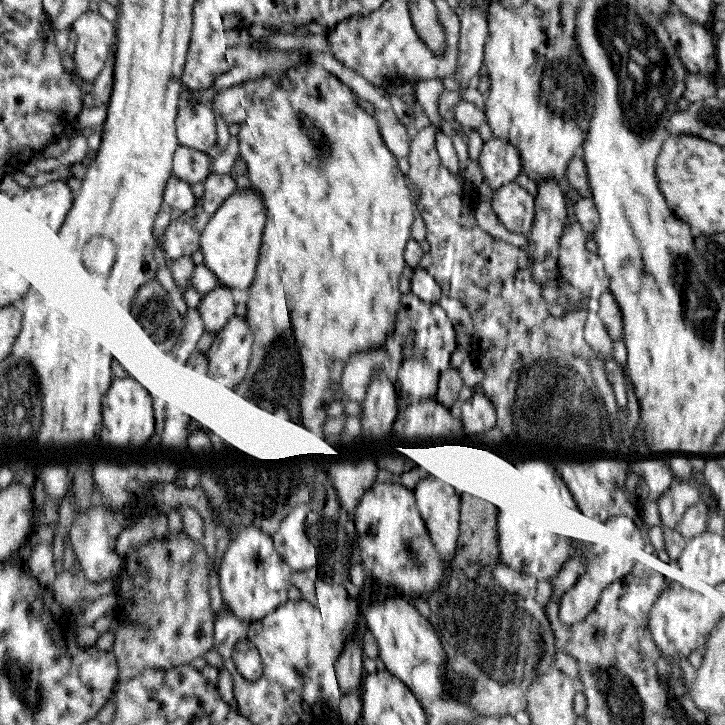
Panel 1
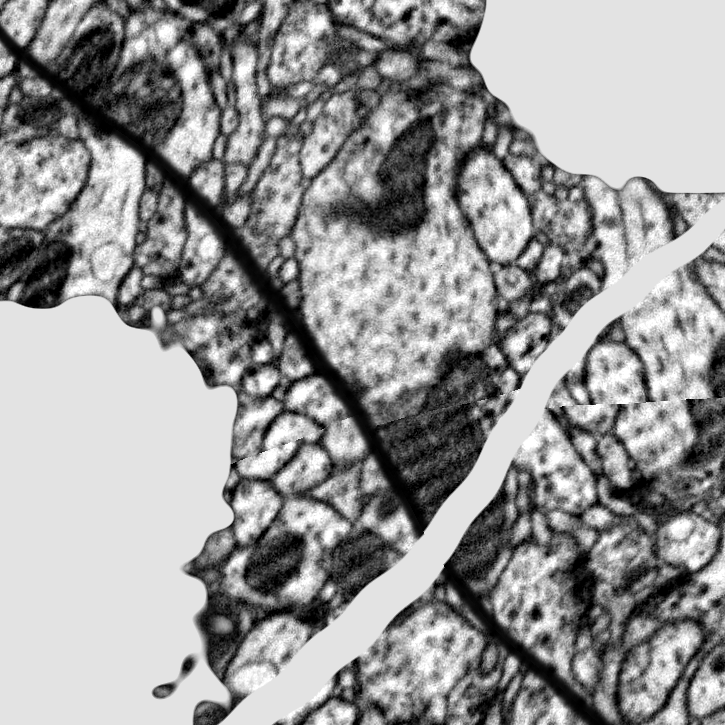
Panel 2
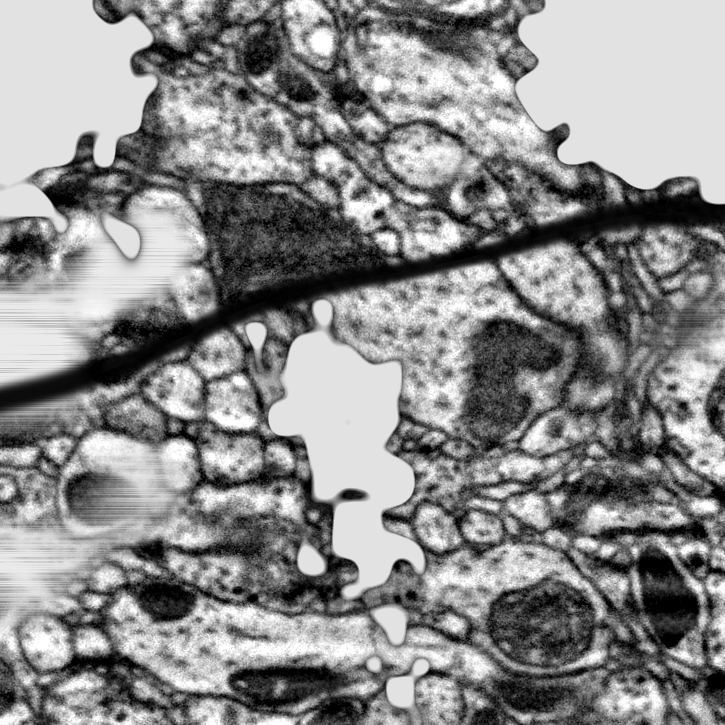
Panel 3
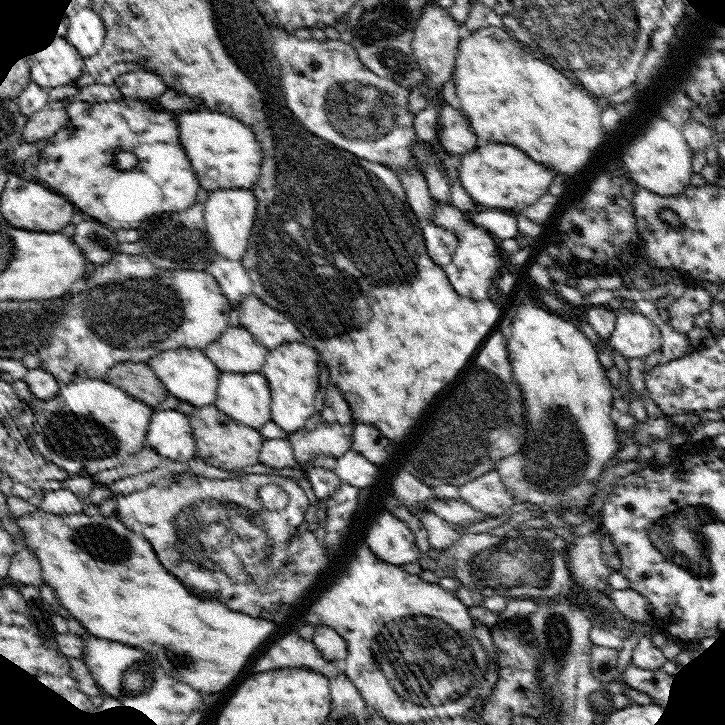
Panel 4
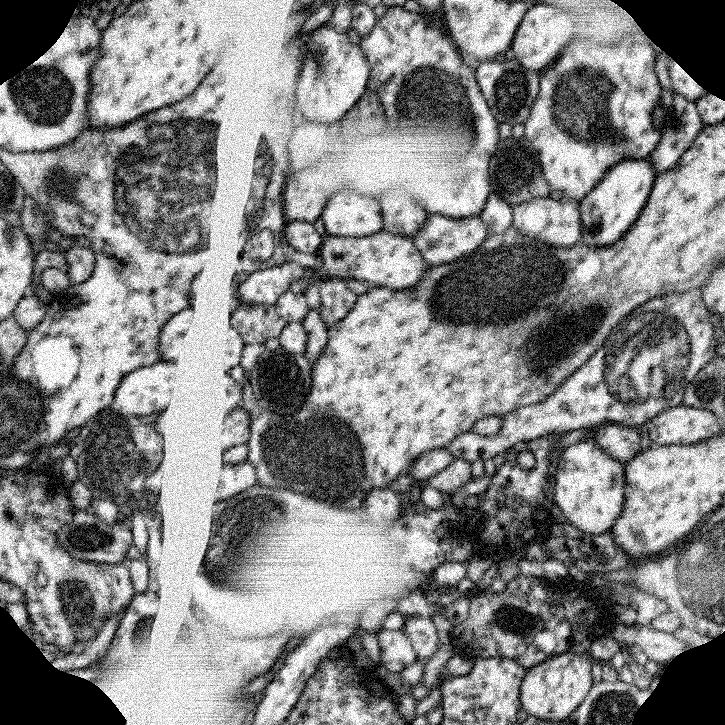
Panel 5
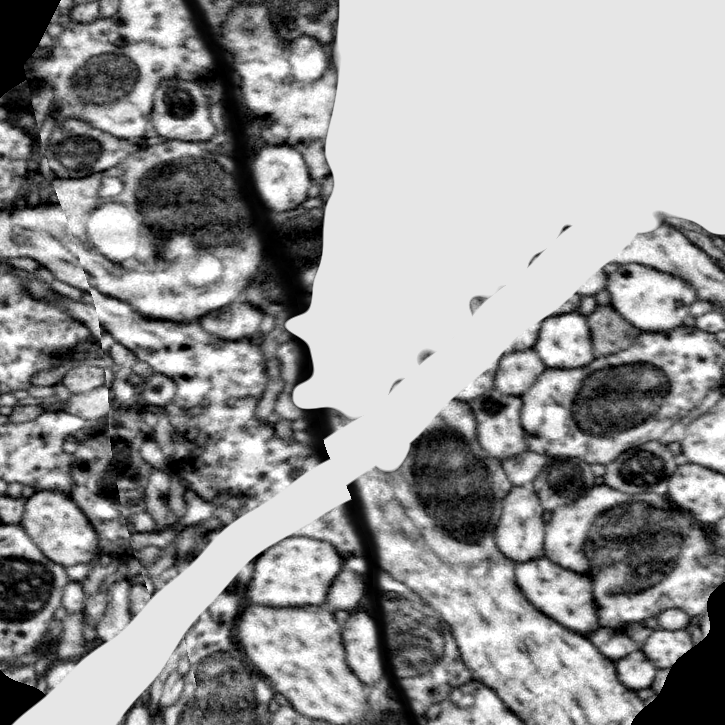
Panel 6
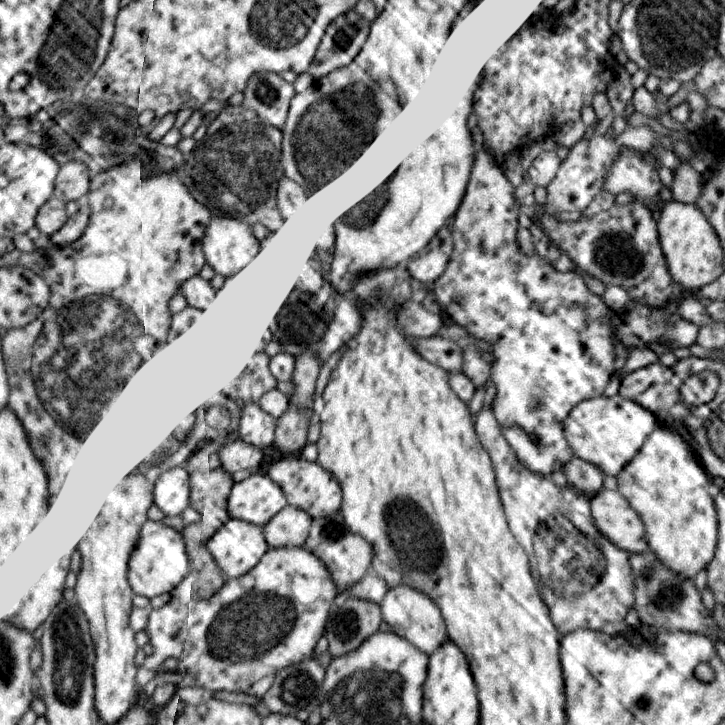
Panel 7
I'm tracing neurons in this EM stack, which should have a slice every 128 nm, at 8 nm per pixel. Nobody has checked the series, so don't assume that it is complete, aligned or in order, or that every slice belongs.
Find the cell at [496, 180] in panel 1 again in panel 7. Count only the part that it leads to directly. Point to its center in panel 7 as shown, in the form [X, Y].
[229, 248]

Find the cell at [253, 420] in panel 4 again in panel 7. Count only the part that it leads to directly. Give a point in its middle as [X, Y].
[254, 500]

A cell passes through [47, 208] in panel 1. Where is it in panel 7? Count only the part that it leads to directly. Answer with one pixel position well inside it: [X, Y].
[684, 237]

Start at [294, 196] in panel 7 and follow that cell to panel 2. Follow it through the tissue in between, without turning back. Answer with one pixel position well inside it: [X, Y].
[339, 119]

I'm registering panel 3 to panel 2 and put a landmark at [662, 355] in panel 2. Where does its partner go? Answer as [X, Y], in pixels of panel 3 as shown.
[468, 119]

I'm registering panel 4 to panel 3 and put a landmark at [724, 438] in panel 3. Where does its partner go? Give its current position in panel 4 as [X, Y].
[671, 557]

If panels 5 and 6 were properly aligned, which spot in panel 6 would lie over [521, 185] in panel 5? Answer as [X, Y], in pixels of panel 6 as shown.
[547, 491]

